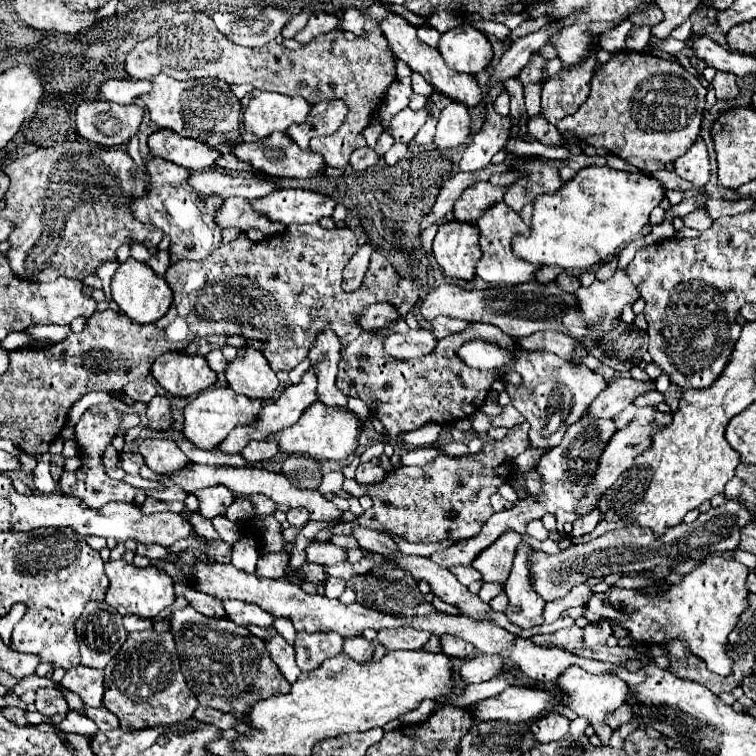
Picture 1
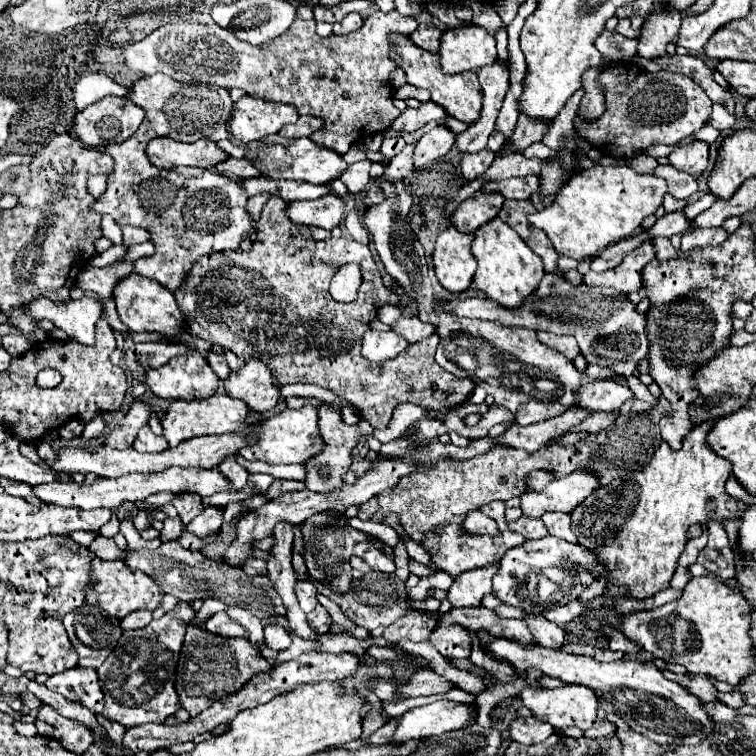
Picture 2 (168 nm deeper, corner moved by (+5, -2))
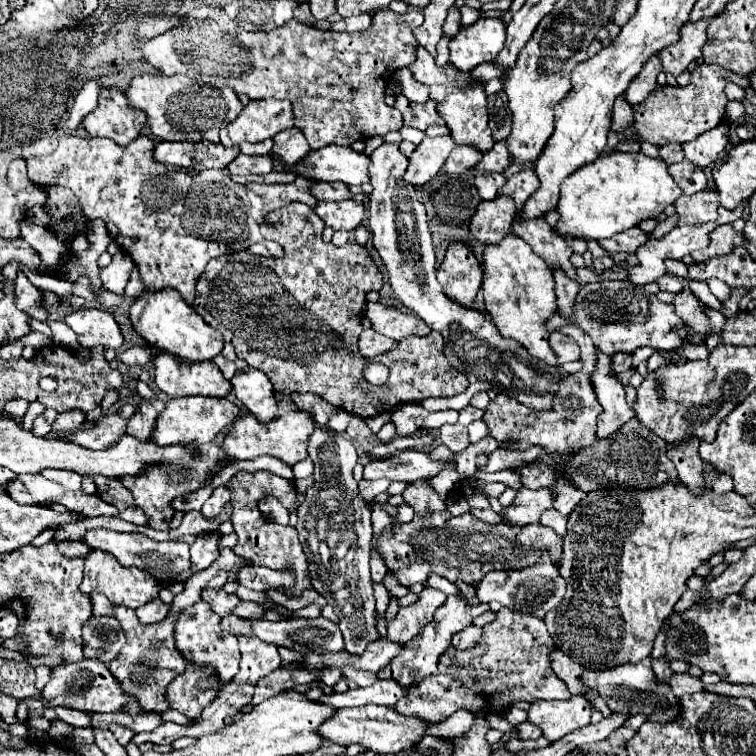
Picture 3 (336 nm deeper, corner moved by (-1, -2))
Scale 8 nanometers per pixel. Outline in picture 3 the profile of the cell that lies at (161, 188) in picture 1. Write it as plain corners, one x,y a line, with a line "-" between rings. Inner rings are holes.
66,134
60,138
58,148
50,156
28,158
28,176
36,184
56,184
70,188
82,204
88,220
102,218
112,240
122,246
134,260
140,280
150,290
172,286
182,294
182,298
192,304
196,296
196,282
204,272
204,266
222,254
240,252
250,248
254,242
262,242
260,224
268,212
280,208
292,200
306,202
310,208
316,206
316,198
310,194
308,186
314,182
310,178
296,178
290,184
238,184
224,170
180,170
174,166
164,166
152,158
154,142
140,134
128,146
118,146
108,138
80,138

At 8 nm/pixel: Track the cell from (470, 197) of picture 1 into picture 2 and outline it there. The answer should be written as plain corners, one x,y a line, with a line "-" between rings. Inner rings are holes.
476,192
456,208
456,212
452,214
452,226
460,232
476,232
498,216
502,202
502,194

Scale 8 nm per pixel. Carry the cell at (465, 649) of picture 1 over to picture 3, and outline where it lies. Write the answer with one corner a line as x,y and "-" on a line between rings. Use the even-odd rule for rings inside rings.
470,624
470,626
466,626
462,632
458,632
458,634
452,636
452,646
454,646
456,650
474,648
474,646
478,644
480,636
482,636
482,628
476,626
476,624

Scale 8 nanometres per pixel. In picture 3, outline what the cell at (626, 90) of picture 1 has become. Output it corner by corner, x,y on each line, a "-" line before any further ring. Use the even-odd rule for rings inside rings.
698,64
692,70
692,78
686,86
662,86
654,90
646,102
640,106
632,106
634,110
634,132
640,140
646,140
654,146
664,146
670,142
688,142
704,134
706,130
716,128
720,122
724,122
724,110
726,110
726,84
738,84
748,88
748,80
738,74
728,74
728,70
720,70
720,66
712,64

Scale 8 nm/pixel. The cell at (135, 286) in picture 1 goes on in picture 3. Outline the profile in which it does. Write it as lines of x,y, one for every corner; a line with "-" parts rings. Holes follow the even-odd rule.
172,288
168,290
144,290
134,304
128,310
130,322
134,330
150,344
156,346
168,354
174,354
184,360
200,362
200,360
212,360
216,354
224,348
224,338
220,332
216,332
212,326
208,326
200,314
194,312
192,306
180,298
180,294

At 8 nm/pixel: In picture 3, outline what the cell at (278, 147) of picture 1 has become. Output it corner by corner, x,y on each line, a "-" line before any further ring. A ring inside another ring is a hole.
324,146
320,150
310,150
296,166
284,166
280,158
272,158
276,172
294,172
296,176
312,178
318,182
344,182
344,184
364,184
368,182
370,158
366,154
354,152
344,146

